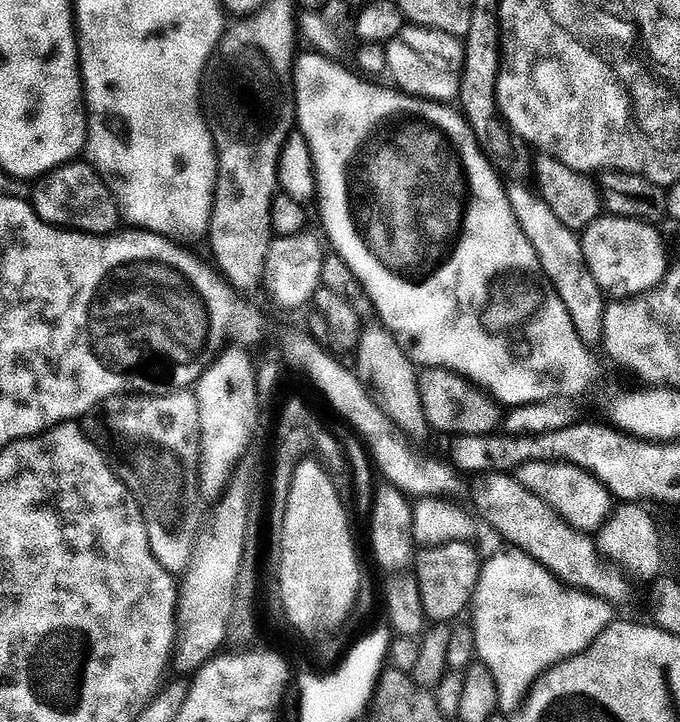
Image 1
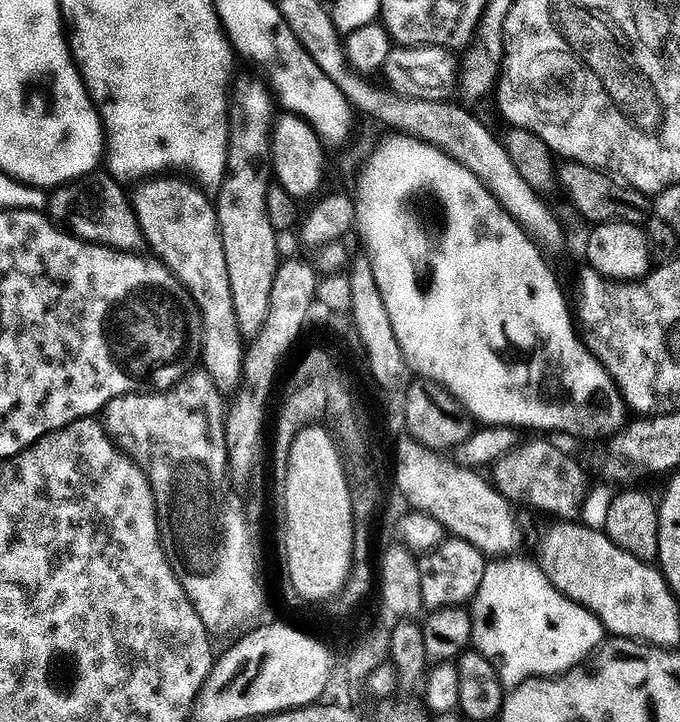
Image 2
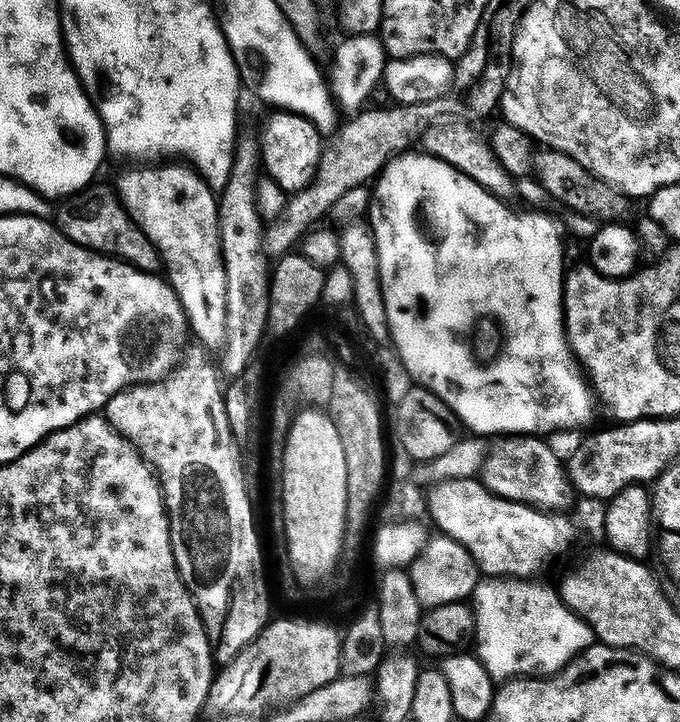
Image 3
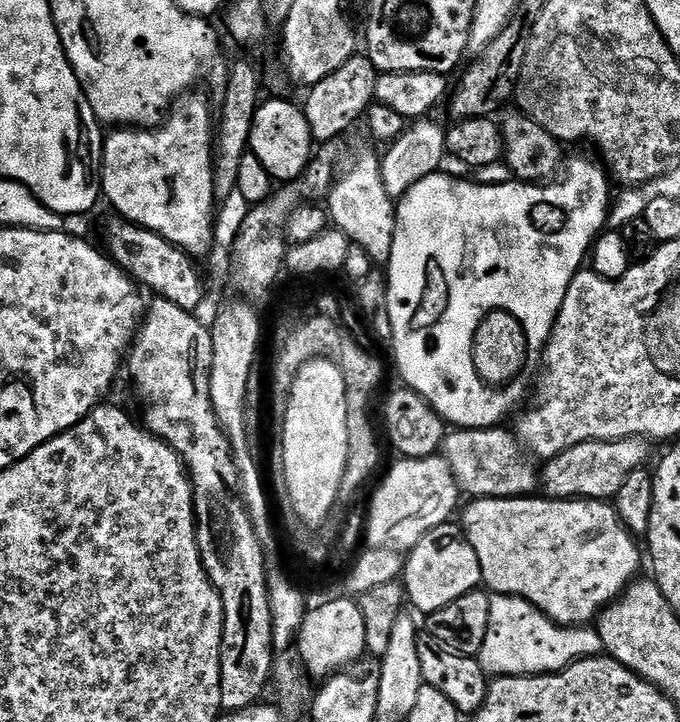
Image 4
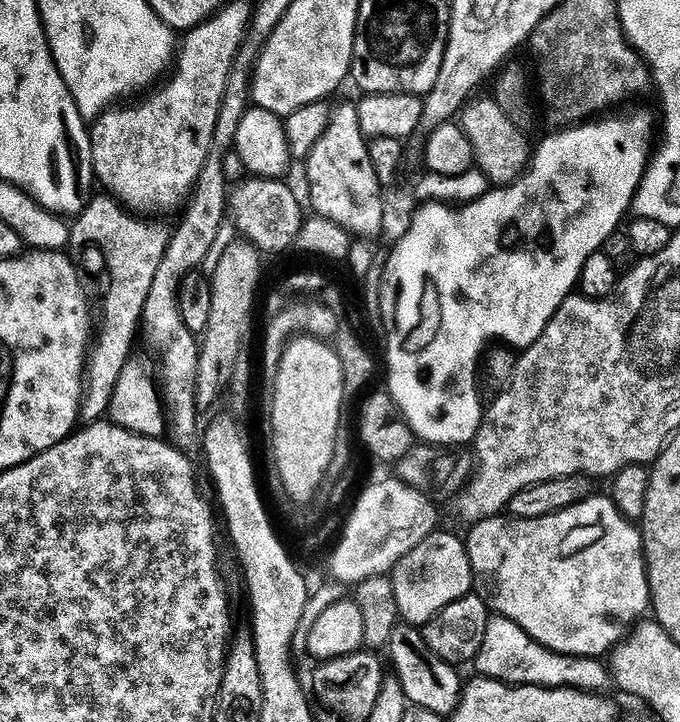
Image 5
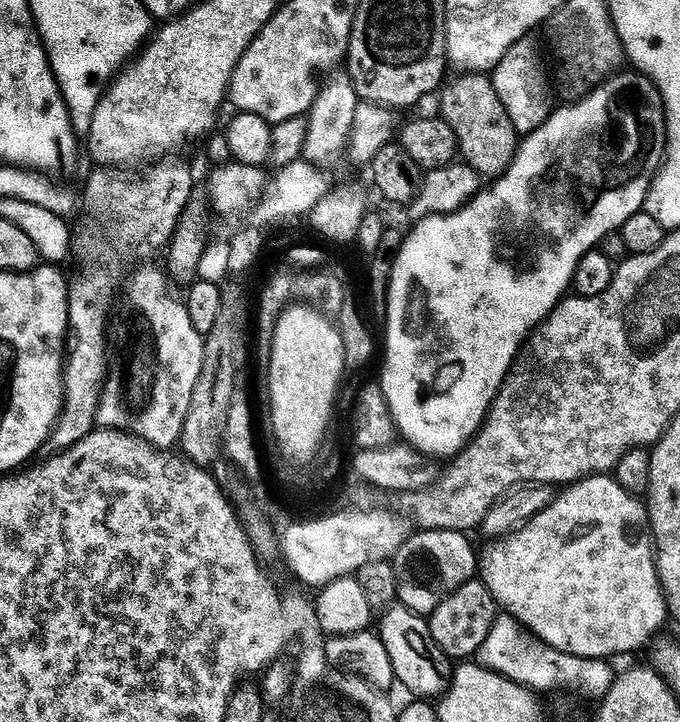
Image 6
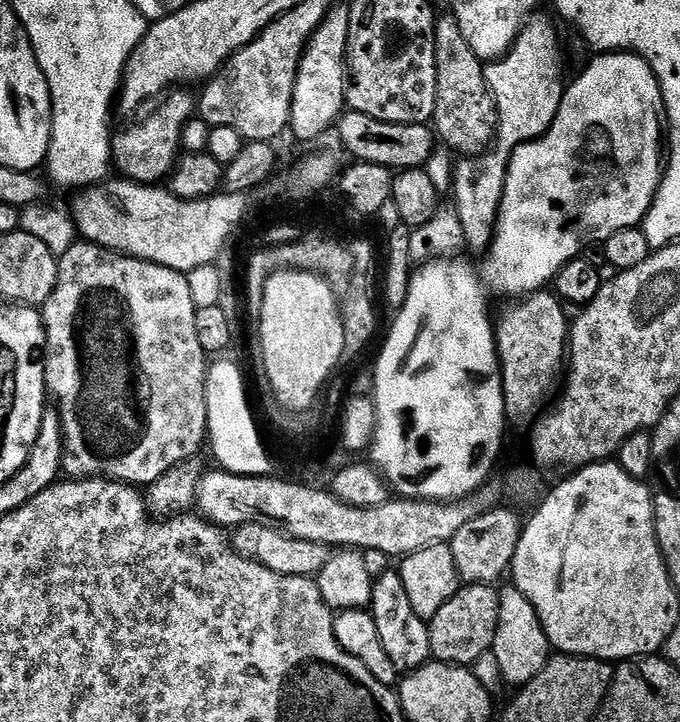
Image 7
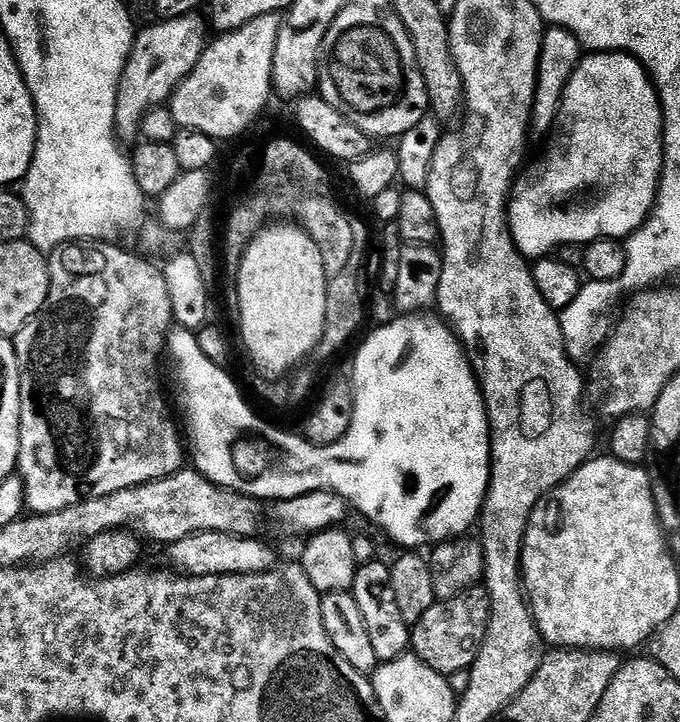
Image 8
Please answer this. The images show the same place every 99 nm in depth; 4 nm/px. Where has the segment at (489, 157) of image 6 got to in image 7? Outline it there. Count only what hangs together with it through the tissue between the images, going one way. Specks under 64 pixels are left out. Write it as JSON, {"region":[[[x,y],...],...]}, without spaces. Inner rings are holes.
{"region":[[[451,15],[434,24],[436,41],[436,113],[434,132],[460,154],[480,154],[493,143],[496,134],[496,105],[484,81],[484,68],[479,57],[470,50],[462,30]]]}

